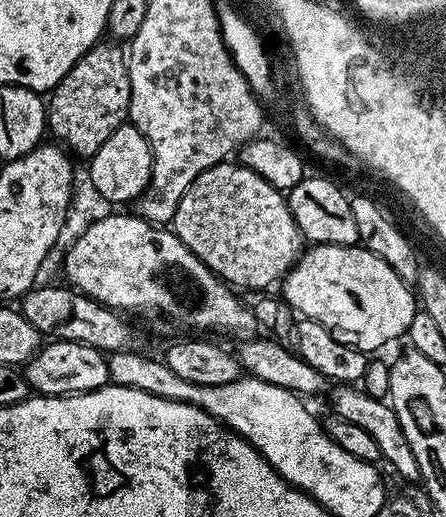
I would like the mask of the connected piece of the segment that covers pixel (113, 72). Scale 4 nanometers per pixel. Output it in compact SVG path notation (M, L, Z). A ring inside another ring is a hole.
M98 42L83 53L79 62L71 66L71 70L67 70L51 89L47 100L48 131L51 136L53 132L52 139L64 145L74 157L93 157L99 146L103 146L103 142L107 142L107 138L111 138L111 134L129 119L131 82L127 56L122 49L120 52L116 48L116 43L105 43Z

